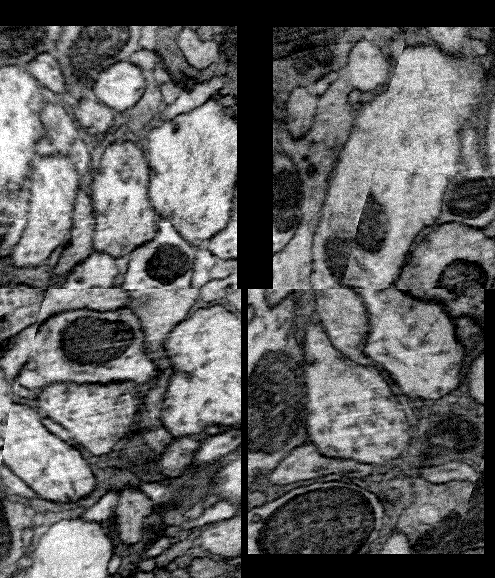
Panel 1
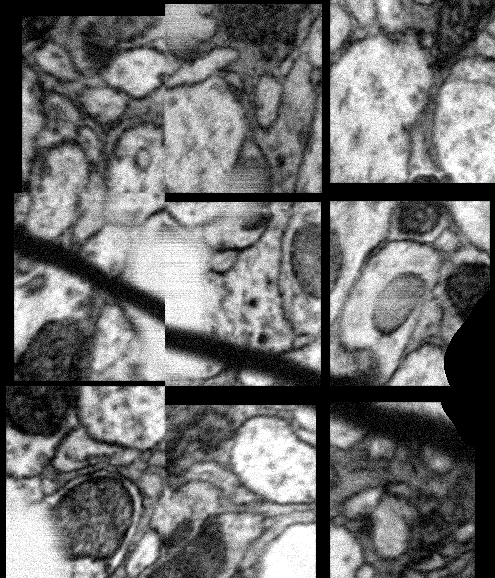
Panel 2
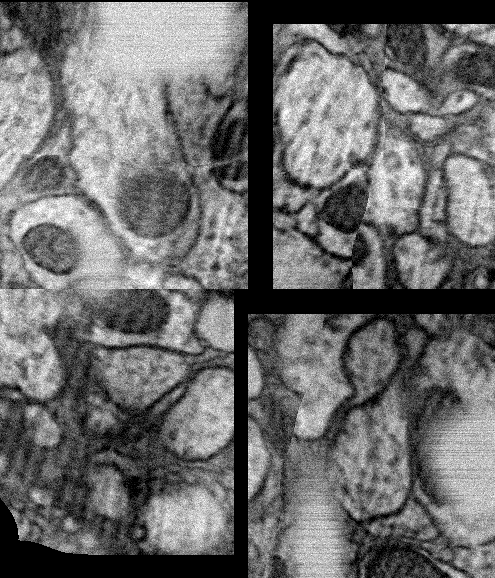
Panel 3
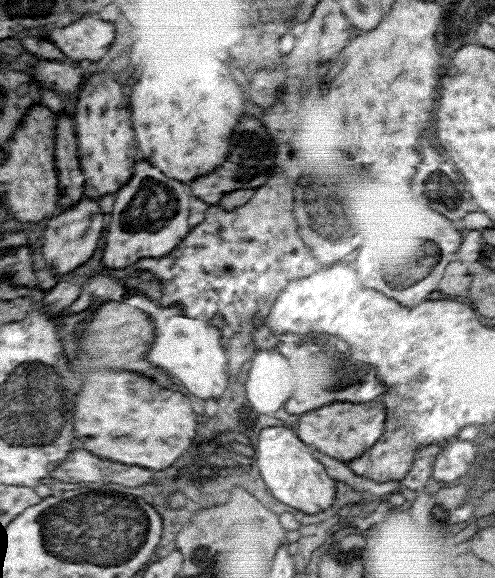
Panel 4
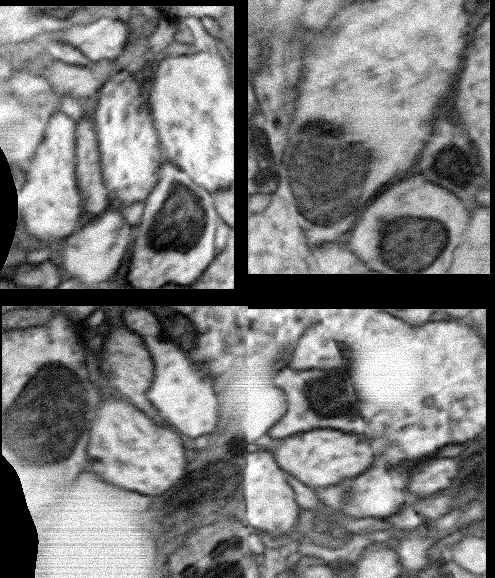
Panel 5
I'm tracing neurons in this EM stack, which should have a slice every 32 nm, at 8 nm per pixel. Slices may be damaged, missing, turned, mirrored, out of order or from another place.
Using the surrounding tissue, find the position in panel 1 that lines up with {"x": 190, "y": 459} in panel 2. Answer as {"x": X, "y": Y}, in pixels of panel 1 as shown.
{"x": 445, "y": 460}

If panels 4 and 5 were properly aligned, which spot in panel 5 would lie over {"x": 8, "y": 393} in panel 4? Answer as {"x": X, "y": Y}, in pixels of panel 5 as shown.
{"x": 29, "y": 399}

